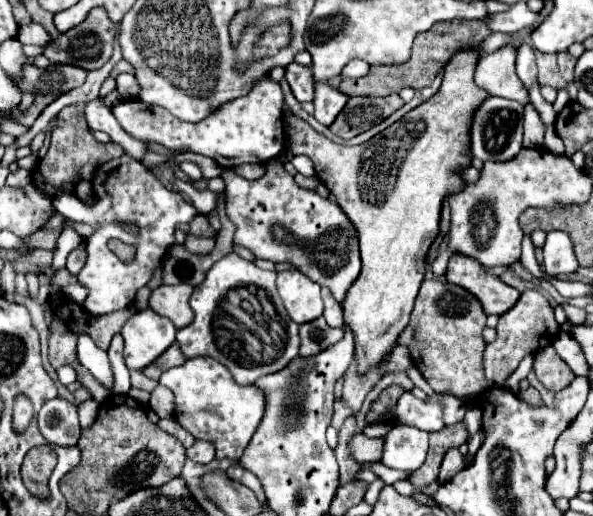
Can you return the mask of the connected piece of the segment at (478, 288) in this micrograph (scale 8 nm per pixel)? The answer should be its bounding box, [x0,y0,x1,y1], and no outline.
[446,254,520,316]

